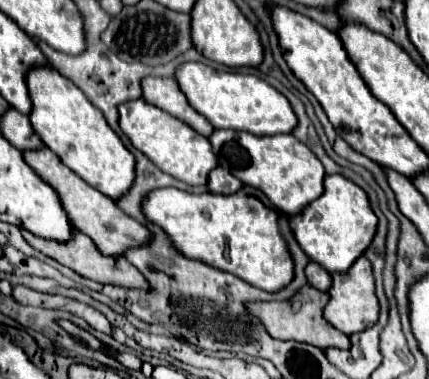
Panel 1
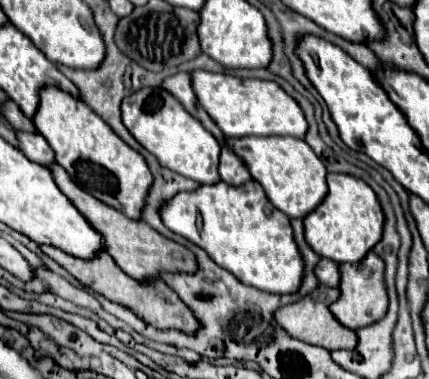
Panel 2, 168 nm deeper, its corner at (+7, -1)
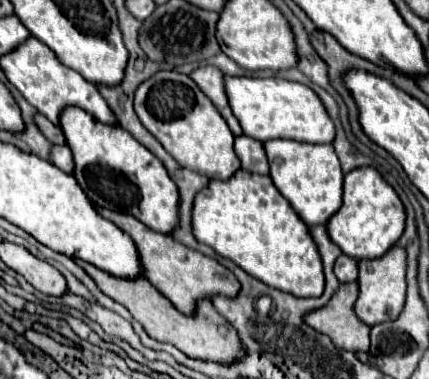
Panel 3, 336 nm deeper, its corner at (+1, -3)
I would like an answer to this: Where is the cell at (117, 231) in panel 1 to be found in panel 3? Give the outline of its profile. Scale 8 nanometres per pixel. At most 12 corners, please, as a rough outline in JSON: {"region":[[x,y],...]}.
{"region":[[96,211],[132,237],[142,275],[184,315],[236,277],[132,215]]}

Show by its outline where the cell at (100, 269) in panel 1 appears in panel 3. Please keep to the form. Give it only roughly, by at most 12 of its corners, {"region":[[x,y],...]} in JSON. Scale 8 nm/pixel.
{"region":[[74,261],[152,339],[194,359],[242,357],[234,327],[210,301],[182,315],[146,277]]}

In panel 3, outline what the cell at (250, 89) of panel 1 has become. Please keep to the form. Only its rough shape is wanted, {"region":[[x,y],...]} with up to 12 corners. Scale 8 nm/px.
{"region":[[224,77],[242,133],[332,143],[312,89],[270,77]]}

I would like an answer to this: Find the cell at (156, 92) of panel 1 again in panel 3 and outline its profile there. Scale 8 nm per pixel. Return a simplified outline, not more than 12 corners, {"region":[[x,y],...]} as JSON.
{"region":[[198,67],[190,79],[214,103],[234,137],[242,135],[226,103],[222,71]]}

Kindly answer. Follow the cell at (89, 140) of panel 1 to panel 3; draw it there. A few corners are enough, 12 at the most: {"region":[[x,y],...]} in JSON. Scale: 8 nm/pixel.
{"region":[[80,107],[60,113],[74,177],[100,207],[178,225],[160,159]]}

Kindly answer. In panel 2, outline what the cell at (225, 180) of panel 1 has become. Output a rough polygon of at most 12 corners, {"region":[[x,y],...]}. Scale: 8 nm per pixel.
{"region":[[228,143],[220,157],[222,181],[242,185],[250,181],[248,167]]}

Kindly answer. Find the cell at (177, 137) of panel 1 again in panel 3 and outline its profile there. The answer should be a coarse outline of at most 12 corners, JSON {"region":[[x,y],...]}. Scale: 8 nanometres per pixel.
{"region":[[158,71],[134,99],[180,167],[238,169],[234,135],[188,75]]}

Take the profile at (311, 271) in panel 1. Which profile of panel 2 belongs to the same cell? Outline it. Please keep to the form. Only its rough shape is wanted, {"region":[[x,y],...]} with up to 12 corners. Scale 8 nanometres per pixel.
{"region":[[322,259],[316,277],[322,285],[338,287],[340,271],[332,259]]}

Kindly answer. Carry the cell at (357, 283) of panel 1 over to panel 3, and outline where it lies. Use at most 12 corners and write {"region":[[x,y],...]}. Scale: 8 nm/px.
{"region":[[406,251],[358,261],[356,317],[394,321],[406,297]]}

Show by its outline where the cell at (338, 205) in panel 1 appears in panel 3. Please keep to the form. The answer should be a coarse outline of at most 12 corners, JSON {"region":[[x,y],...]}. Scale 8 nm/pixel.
{"region":[[372,167],[344,177],[328,219],[344,255],[378,259],[404,231],[404,205]]}

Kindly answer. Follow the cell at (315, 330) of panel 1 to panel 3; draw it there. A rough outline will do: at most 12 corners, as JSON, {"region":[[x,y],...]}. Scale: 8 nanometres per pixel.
{"region":[[342,283],[306,325],[338,349],[366,351],[370,327],[354,315],[356,283]]}

